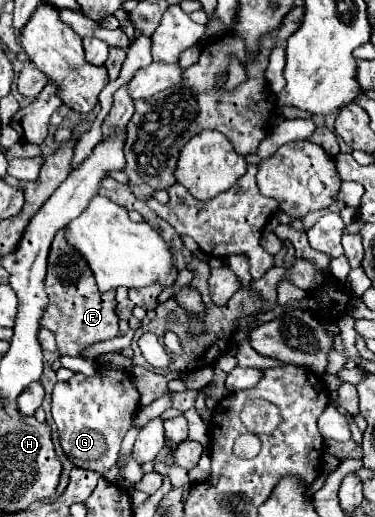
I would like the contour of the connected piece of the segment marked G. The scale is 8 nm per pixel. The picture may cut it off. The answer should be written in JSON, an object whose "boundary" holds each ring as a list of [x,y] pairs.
{"boundary":[[[100,366],[94,376],[84,376],[76,372],[68,382],[58,382],[52,392],[52,418],[58,428],[58,438],[68,460],[82,470],[92,470],[98,474],[106,474],[118,460],[120,444],[124,434],[132,426],[132,416],[140,406],[140,394],[132,382],[132,374],[126,370],[116,370],[108,366]]]}

